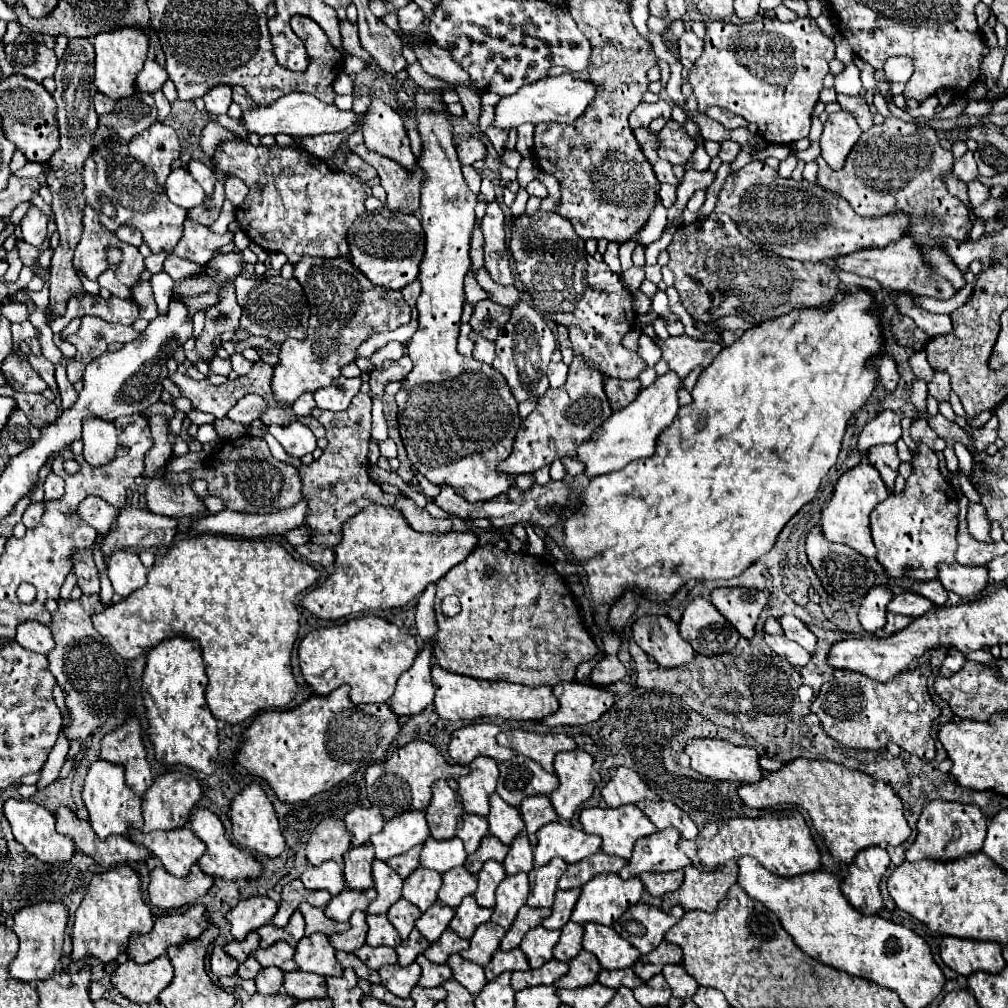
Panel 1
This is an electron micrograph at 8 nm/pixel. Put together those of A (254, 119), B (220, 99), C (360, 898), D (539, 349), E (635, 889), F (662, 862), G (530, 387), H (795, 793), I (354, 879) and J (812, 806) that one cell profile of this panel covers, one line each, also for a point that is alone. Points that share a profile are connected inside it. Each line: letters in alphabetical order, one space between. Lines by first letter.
A
B
C
D G
E
F
H J
I

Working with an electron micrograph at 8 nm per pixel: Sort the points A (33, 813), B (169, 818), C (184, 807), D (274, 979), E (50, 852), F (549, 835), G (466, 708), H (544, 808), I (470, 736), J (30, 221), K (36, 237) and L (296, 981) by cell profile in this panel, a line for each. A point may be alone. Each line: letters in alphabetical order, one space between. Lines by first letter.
A E
B C
D
F
G
H
I
J K
L

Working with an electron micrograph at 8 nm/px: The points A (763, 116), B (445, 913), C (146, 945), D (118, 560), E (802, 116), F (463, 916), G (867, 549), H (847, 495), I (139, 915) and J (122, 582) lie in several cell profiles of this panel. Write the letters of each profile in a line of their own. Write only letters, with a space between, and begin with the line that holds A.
A E
B
C
D J
F
G H
I

